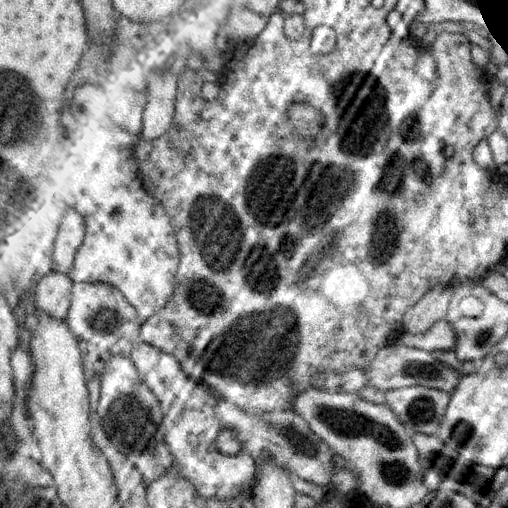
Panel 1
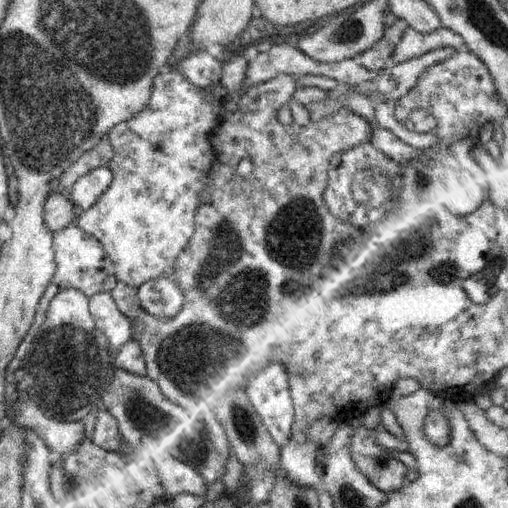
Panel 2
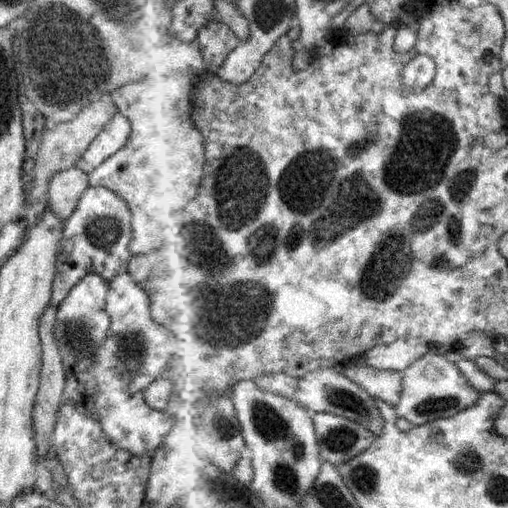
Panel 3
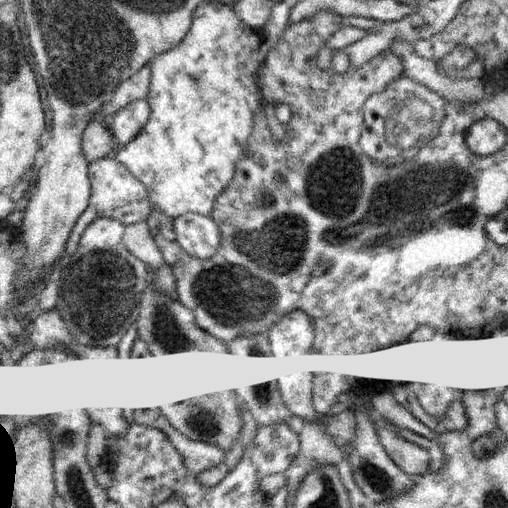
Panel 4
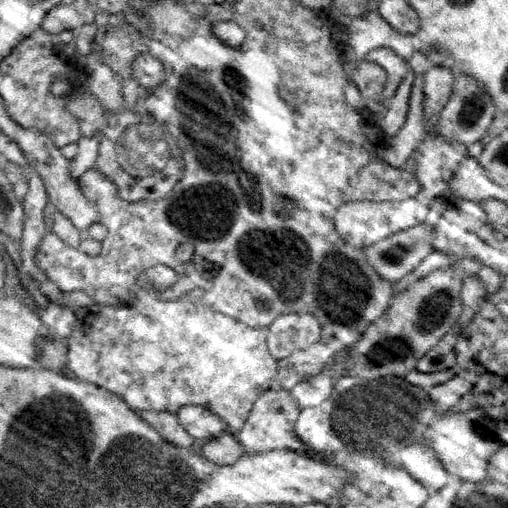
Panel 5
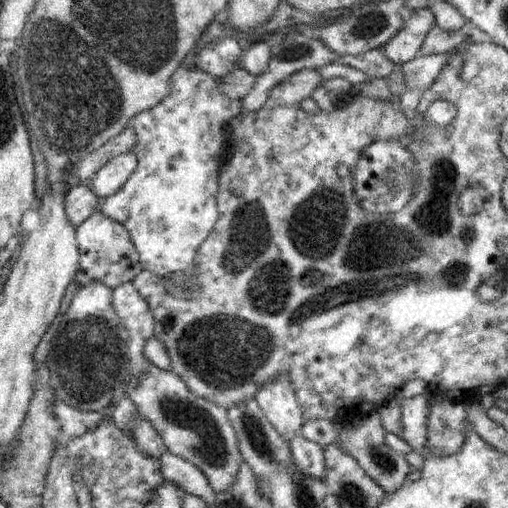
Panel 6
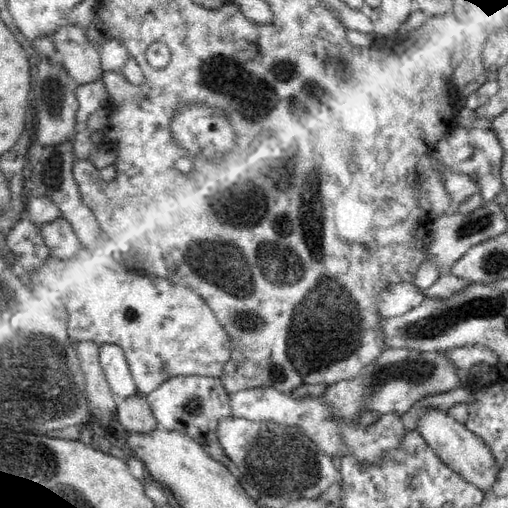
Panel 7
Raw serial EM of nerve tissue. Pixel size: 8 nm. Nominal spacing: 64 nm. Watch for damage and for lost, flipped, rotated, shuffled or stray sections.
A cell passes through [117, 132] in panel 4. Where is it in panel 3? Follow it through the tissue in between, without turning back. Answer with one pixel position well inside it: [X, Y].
[115, 136]

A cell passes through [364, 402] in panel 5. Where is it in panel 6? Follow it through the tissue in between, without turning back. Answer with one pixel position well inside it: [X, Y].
[87, 362]

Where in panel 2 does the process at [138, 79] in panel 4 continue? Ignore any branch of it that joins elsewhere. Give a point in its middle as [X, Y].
[99, 158]

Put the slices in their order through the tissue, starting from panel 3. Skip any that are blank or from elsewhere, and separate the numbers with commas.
3, 1, 7, 6, 2, 4, 5

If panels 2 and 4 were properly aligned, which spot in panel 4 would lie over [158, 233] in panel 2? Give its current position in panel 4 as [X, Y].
[193, 171]

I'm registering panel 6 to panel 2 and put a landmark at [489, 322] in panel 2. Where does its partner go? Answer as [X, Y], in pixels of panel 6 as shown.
[499, 326]

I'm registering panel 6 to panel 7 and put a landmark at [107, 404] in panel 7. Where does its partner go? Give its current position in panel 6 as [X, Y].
[77, 175]

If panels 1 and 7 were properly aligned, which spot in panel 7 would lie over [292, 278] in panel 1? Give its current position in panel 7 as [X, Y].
[306, 250]

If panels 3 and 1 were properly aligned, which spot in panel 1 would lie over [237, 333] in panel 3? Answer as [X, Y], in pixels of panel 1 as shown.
[276, 361]

